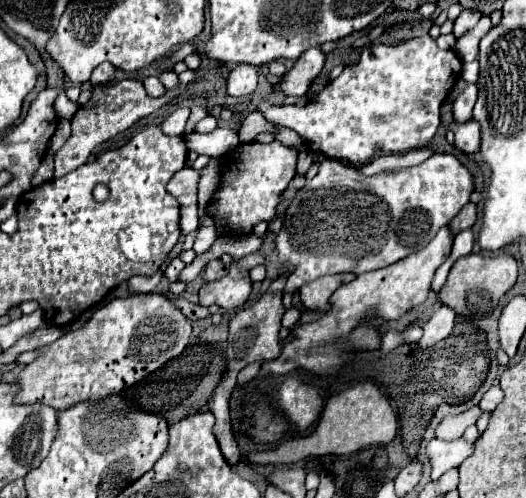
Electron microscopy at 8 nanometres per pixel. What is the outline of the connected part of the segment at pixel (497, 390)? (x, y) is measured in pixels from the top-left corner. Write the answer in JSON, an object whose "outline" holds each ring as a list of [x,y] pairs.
{"outline":[[[491,387],[491,389],[483,395],[479,407],[481,407],[481,409],[487,409],[487,411],[493,411],[501,401],[503,401],[503,391],[501,391],[501,387]]]}

